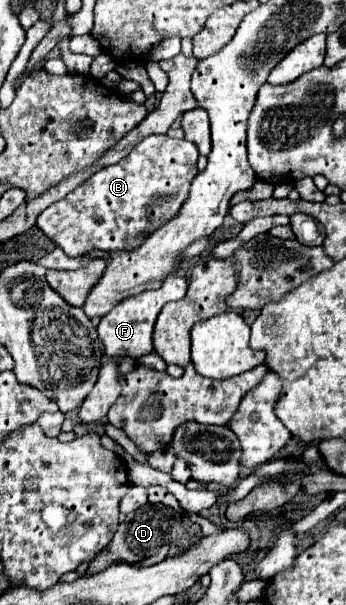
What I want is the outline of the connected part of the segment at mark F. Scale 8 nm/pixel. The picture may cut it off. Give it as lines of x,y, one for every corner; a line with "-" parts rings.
167,276
165,284
159,288
159,290
147,290
147,292
141,292
133,298
127,298
123,300
121,304
117,304
109,314
105,314
97,326
97,332
99,332
99,340
103,342
105,346
105,354
109,358
141,358
145,354
151,354
153,352
153,344
151,344
151,336
153,336
153,324
161,312
161,308
167,304
167,302
173,302
173,300
181,300
185,294
187,294
187,280
181,278
181,276

